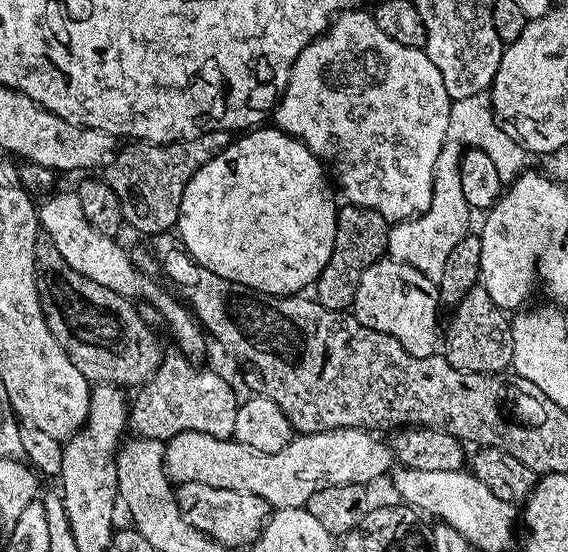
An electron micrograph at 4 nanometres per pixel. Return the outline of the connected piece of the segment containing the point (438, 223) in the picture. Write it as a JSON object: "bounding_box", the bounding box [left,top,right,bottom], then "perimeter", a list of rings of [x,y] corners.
{"bounding_box":[386,92,529,274],"perimeter":[[[479,92],[470,98],[452,101],[450,119],[447,122],[446,138],[435,162],[432,179],[431,204],[417,217],[401,220],[388,233],[386,252],[391,259],[410,264],[425,274],[434,274],[444,266],[450,250],[469,235],[472,209],[465,198],[459,180],[460,159],[469,148],[478,148],[487,154],[498,170],[501,183],[510,184],[525,171],[529,154],[504,134],[496,123],[492,110],[492,97],[488,92]]]}

